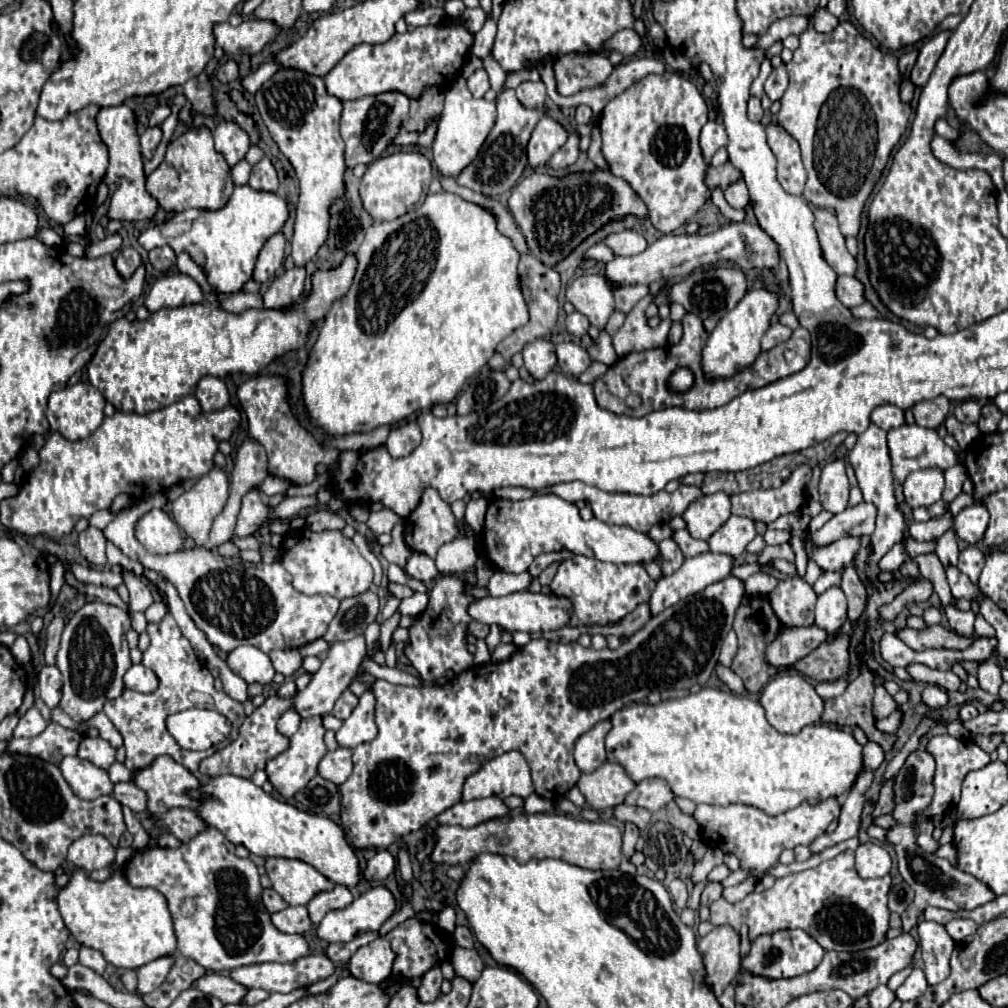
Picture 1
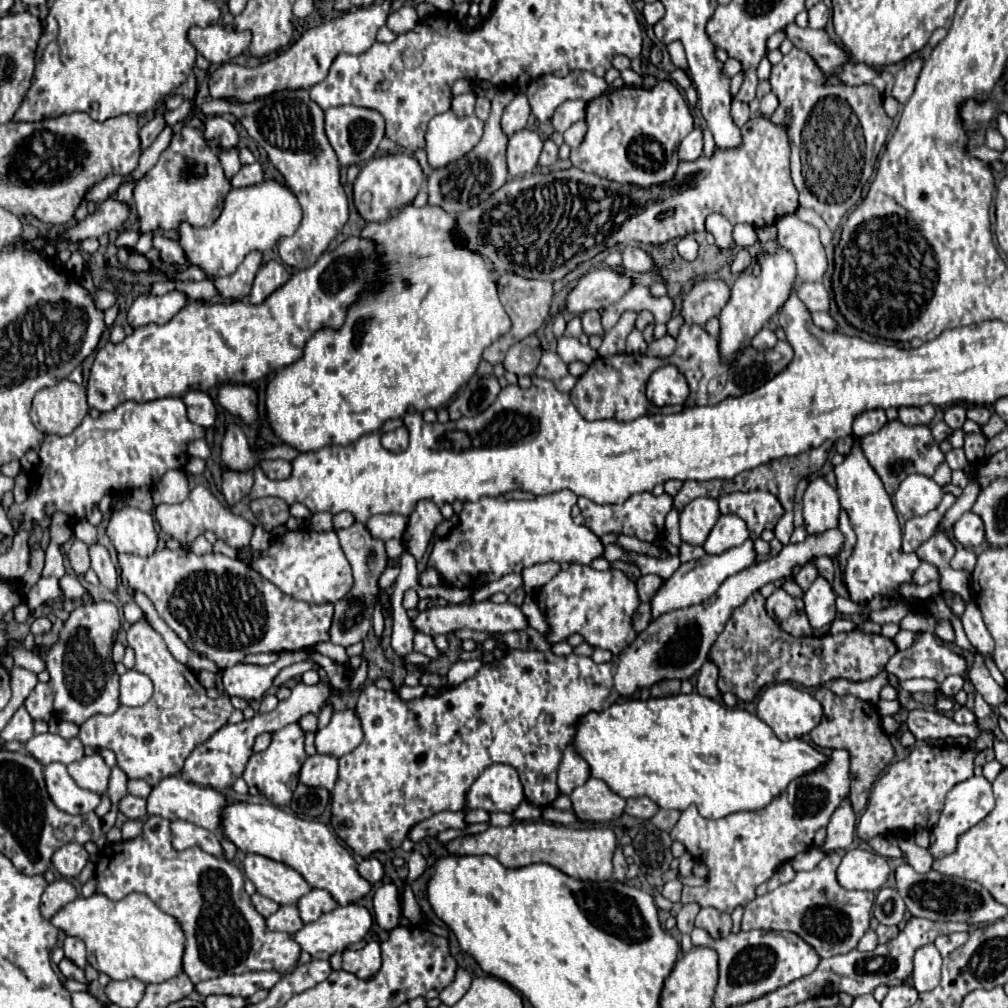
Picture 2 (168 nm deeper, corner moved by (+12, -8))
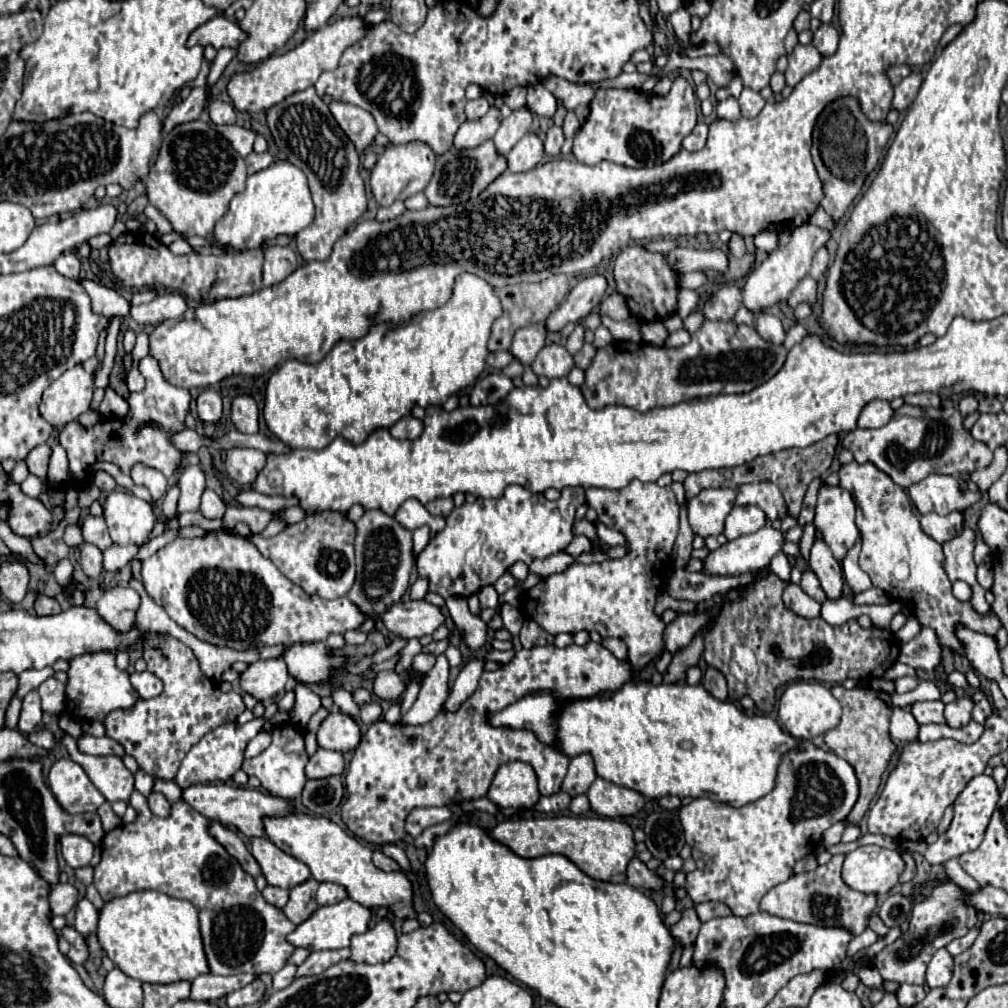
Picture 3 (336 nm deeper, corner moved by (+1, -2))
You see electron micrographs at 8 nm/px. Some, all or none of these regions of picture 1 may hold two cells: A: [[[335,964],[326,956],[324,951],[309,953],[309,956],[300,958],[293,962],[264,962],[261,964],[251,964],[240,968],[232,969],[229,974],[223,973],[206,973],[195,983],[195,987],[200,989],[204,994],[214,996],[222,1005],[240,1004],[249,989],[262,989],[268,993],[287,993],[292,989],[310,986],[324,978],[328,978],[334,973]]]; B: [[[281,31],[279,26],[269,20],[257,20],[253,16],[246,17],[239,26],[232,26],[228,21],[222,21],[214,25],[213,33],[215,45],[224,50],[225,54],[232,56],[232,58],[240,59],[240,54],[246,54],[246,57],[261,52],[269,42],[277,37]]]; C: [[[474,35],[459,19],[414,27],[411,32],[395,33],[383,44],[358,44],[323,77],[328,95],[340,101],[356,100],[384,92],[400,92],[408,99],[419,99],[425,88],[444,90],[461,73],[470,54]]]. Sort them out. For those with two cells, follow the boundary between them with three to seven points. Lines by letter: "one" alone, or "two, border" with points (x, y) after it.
A: two, border (227, 974), (238, 982), (248, 989)
B: one
C: one

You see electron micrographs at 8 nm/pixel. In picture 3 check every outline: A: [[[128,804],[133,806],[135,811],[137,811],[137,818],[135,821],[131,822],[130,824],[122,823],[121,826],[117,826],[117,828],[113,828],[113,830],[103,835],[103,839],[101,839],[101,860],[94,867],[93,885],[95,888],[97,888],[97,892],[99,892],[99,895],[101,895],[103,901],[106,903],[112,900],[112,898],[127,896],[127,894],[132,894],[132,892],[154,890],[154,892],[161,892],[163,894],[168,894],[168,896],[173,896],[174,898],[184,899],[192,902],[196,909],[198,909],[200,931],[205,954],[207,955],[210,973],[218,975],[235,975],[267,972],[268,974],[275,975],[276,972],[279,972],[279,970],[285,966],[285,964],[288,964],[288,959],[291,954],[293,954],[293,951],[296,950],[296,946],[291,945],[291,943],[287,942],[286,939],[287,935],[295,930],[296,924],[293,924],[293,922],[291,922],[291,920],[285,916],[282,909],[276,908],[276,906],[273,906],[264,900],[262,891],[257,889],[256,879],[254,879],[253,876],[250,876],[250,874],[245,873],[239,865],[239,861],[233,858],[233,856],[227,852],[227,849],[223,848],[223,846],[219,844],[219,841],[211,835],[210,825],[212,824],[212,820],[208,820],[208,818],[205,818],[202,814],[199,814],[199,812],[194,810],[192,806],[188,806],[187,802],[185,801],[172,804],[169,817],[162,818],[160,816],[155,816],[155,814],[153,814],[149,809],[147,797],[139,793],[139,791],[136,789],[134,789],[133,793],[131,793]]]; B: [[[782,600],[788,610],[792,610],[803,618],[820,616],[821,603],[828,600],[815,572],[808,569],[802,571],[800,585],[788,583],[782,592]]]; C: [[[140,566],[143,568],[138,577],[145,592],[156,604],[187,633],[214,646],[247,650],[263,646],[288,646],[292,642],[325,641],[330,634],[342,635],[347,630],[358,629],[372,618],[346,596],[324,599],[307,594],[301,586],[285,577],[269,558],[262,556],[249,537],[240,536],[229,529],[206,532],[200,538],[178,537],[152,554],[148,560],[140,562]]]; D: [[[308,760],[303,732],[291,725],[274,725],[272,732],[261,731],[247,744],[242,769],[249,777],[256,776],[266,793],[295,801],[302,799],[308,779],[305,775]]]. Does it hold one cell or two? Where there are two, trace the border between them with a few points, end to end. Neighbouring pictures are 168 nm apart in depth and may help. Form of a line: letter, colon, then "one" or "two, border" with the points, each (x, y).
A: one
B: two, border (800, 584), (804, 591), (820, 603)
C: one
D: two, border (270, 733), (270, 744), (257, 755), (244, 759)

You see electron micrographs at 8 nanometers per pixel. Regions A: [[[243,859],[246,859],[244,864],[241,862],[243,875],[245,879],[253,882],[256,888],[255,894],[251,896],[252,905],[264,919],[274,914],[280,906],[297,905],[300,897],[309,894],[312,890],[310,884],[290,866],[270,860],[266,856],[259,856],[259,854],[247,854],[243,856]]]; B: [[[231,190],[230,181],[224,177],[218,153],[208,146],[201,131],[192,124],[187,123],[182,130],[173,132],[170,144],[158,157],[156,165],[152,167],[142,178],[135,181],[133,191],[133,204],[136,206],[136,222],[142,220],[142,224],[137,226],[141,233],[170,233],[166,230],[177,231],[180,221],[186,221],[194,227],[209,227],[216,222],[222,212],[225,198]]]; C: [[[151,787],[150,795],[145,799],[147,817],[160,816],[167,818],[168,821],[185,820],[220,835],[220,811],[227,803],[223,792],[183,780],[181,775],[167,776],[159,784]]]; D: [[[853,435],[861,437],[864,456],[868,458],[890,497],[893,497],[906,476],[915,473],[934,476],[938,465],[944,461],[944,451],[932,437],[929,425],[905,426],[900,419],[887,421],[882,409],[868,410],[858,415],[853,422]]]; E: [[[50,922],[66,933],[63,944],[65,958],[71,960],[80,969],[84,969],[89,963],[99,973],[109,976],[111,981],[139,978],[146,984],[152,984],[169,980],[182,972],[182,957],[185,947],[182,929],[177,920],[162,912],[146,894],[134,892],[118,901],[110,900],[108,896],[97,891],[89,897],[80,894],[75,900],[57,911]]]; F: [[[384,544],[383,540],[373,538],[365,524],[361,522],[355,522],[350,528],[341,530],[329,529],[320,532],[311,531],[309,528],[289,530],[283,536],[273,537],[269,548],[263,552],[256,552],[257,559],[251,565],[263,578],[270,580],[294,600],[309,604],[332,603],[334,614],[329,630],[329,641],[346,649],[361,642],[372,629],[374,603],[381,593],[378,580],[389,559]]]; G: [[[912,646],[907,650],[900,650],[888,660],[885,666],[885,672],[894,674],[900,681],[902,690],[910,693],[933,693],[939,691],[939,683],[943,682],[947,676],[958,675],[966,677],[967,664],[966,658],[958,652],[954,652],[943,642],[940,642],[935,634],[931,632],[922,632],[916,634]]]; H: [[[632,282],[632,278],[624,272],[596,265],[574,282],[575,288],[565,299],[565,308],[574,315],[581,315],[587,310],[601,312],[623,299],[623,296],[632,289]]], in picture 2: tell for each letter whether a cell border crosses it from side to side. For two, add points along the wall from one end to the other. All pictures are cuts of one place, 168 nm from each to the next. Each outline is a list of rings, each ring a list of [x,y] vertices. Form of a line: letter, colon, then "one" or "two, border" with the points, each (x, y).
A: two, border (256, 892), (269, 897), (280, 905)
B: one
C: one
D: two, border (887, 421), (876, 431), (861, 437)
E: two, border (66, 937), (68, 935), (75, 936), (83, 943), (87, 962)
F: two, border (335, 530), (339, 545), (351, 569), (353, 579), (347, 593), (332, 604)
G: two, border (900, 681), (908, 678), (925, 677), (939, 682)
H: one

